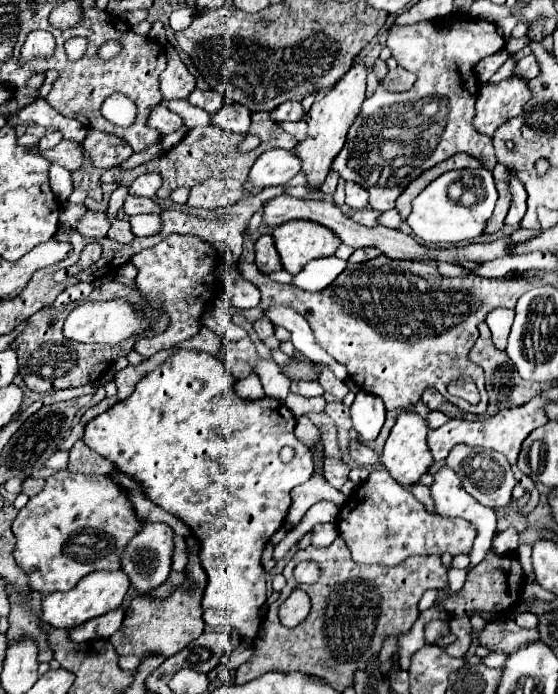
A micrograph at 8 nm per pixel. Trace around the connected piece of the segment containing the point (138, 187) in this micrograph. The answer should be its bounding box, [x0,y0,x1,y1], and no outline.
[129,173,161,197]

